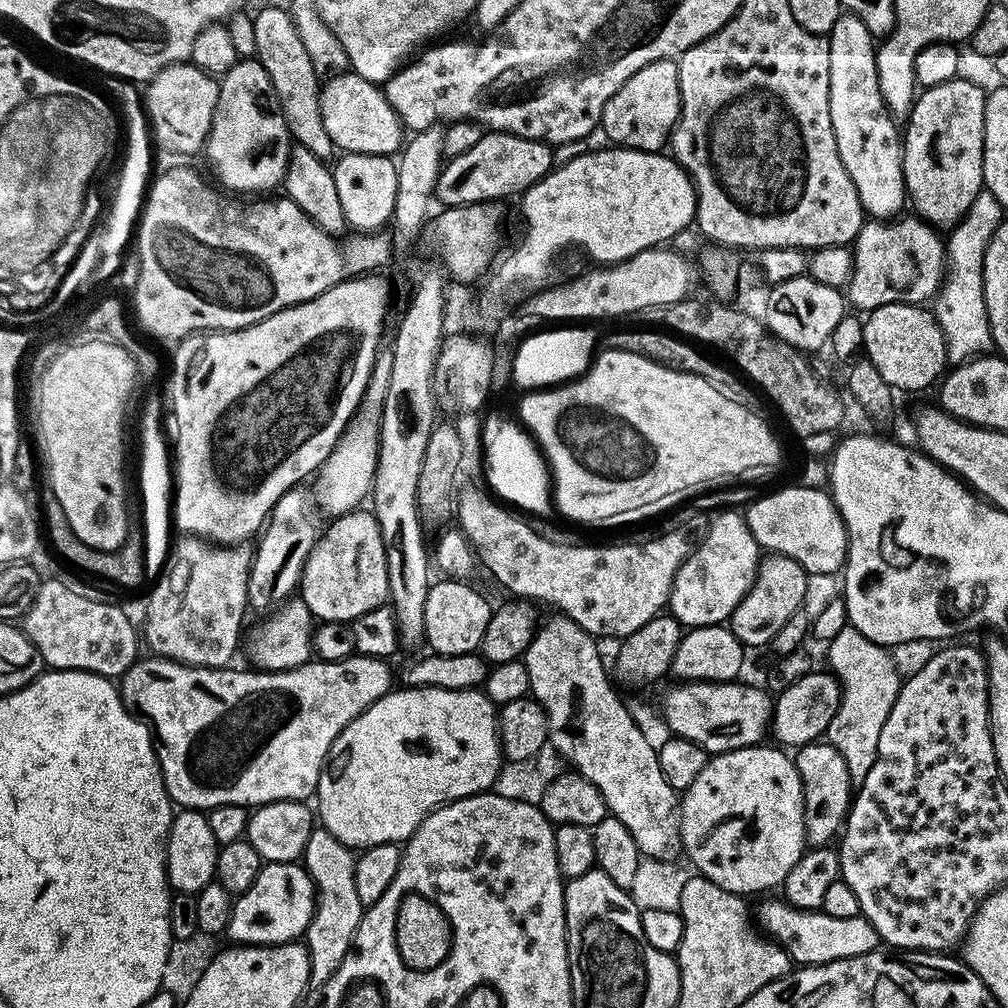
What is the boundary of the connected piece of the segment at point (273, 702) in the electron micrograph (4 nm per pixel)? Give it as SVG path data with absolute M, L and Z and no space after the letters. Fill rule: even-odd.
M353 654L347 656L345 660L335 662L309 662L300 668L291 668L285 672L265 672L263 670L243 672L242 669L236 668L237 666L195 668L189 664L180 664L177 660L151 659L137 659L136 663L128 667L123 676L119 677L118 687L120 696L129 712L139 713L150 725L156 746L156 757L160 759L160 773L164 779L168 797L171 798L173 805L184 810L211 810L227 804L259 806L270 802L282 802L283 800L304 802L315 797L318 778L322 774L325 762L328 761L328 751L334 746L338 734L342 734L342 730L354 718L362 715L379 696L385 696L393 687L392 672L384 665L387 663L383 659L359 654Z

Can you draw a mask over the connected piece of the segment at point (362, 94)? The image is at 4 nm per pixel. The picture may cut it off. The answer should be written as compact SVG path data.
M351 70L337 72L323 81L320 90L322 124L341 153L357 152L395 157L406 140L406 129L384 97L383 87L371 84Z

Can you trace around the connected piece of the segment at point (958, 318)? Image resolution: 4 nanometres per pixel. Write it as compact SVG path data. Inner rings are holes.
M992 196L977 197L963 219L946 236L946 271L940 287L931 301L930 308L940 324L948 356L963 362L977 354L984 354L993 347L991 326L988 324L987 307L983 296L983 258L996 227L1005 219L1005 209Z

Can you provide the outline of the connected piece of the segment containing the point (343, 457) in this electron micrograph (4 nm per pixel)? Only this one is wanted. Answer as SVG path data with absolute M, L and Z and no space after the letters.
M381 340L378 346L375 347L375 354L372 359L372 365L369 371L369 378L368 378L368 386L367 389L364 391L364 399L361 401L359 407L357 408L357 414L349 420L346 428L344 429L343 434L340 436L339 441L337 442L334 450L330 454L330 458L327 459L327 462L320 467L320 471L317 472L315 480L316 486L312 488L312 492L314 495L314 499L317 503L317 507L323 512L327 512L330 514L329 517L335 518L337 516L343 516L345 513L350 511L355 511L361 504L359 504L363 499L364 501L369 497L372 488L373 478L376 474L376 466L377 466L377 454L380 451L380 443L379 443L379 421L377 420L378 417L382 416L386 407L386 401L390 398L390 378L393 377L393 362L394 362L394 352L393 352L393 343L388 340Z

